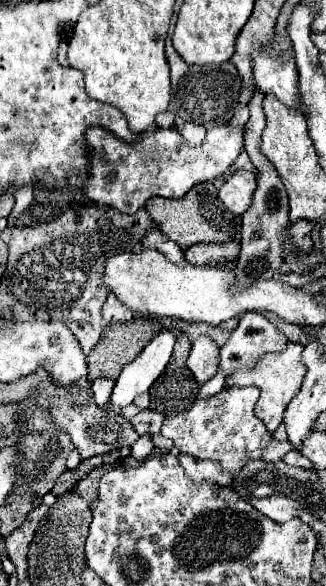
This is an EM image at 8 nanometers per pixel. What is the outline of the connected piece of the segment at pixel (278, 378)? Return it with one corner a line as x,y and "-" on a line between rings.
288,343
284,351
280,353
268,353
264,355
256,367
252,369
238,369
234,375
228,377
226,387
244,387
244,385
256,385
260,389
260,399
256,403
256,417
264,421
264,425
268,427
268,431
276,431
278,425
282,423
284,417
284,409
288,407
288,403
292,401
292,397
300,391
300,385
304,381
306,375
306,367
300,359
302,355
302,345
298,343

